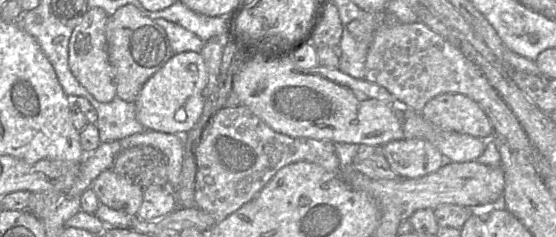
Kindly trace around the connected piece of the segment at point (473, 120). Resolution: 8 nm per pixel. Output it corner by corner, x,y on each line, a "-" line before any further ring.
444,93
429,100
421,110
431,124
481,139
493,137
492,124
480,105
460,93

